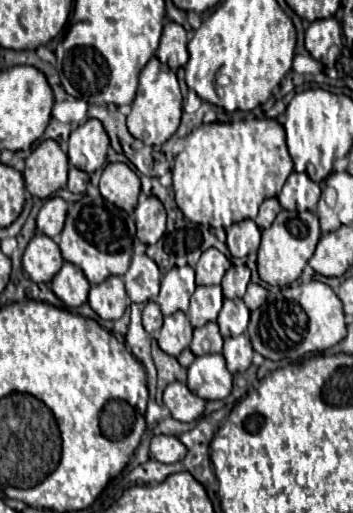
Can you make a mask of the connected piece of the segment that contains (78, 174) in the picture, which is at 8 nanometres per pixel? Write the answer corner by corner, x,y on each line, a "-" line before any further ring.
70,166
70,174
68,174
68,190
70,192
84,192
88,186
88,174
78,170
76,166

